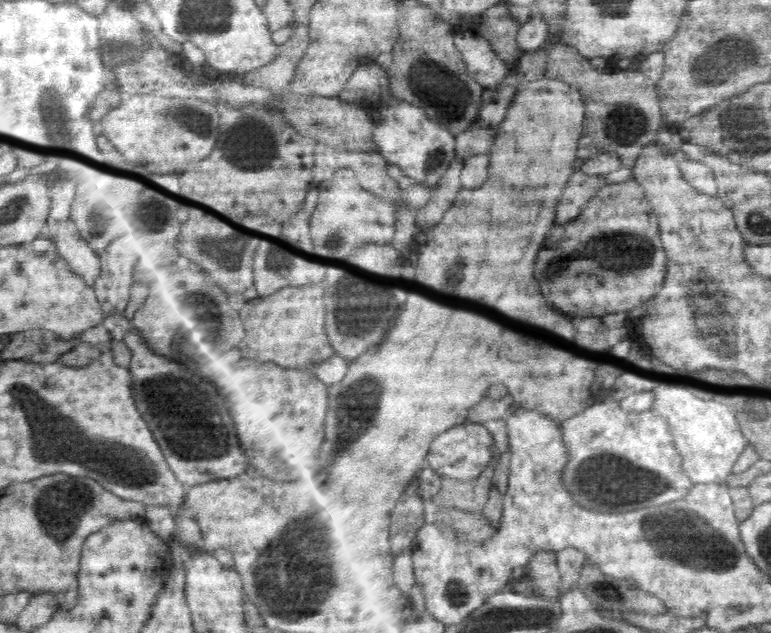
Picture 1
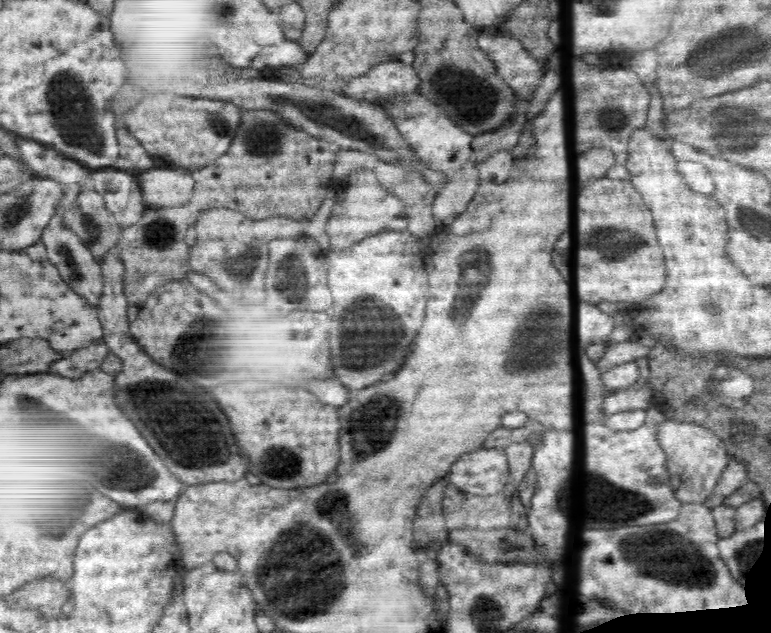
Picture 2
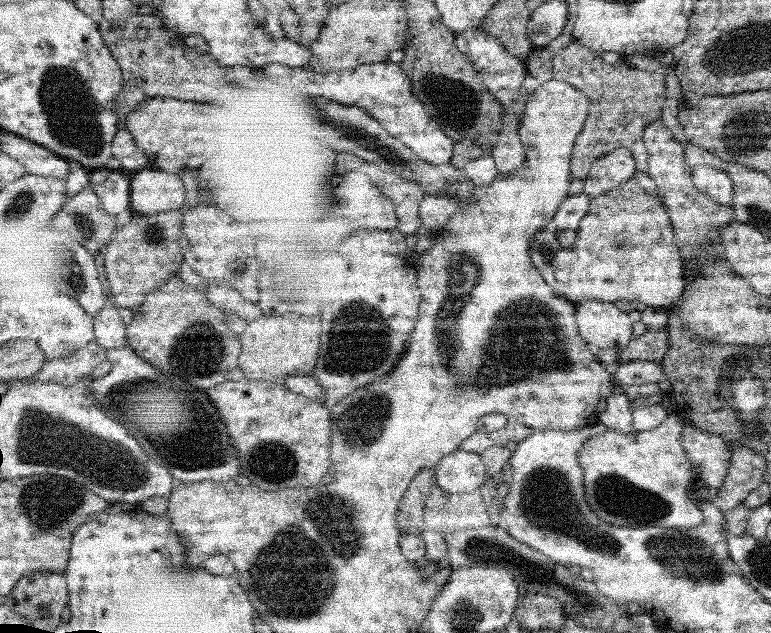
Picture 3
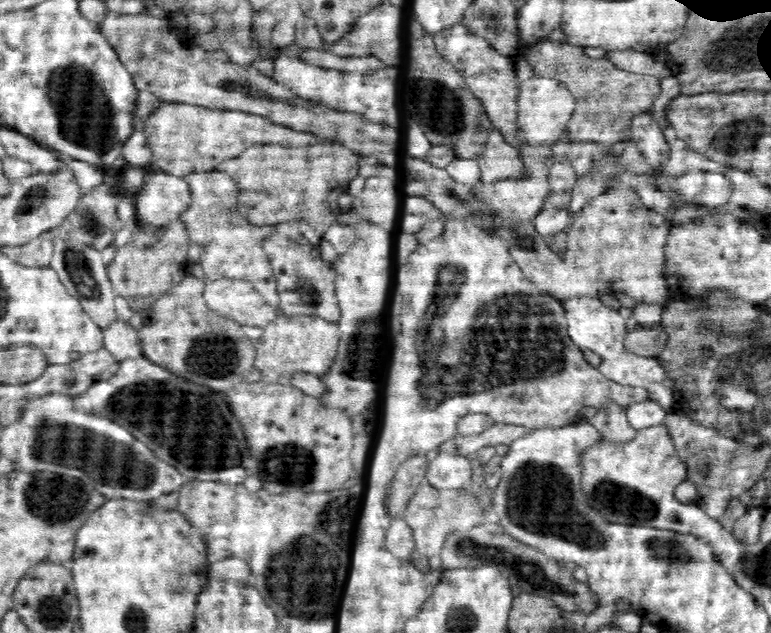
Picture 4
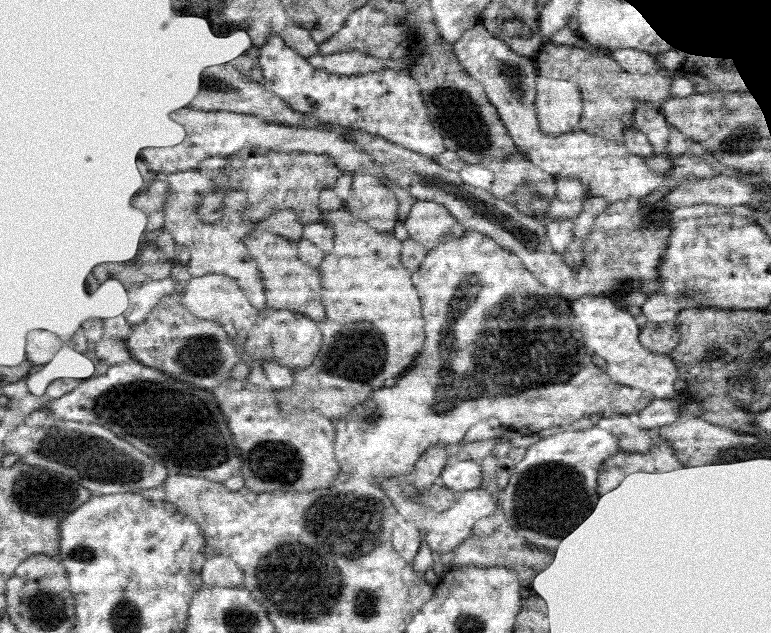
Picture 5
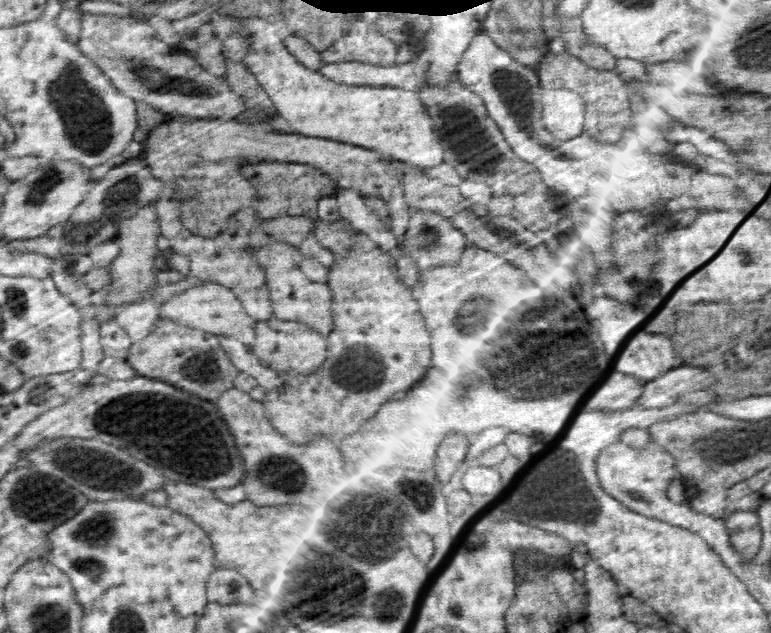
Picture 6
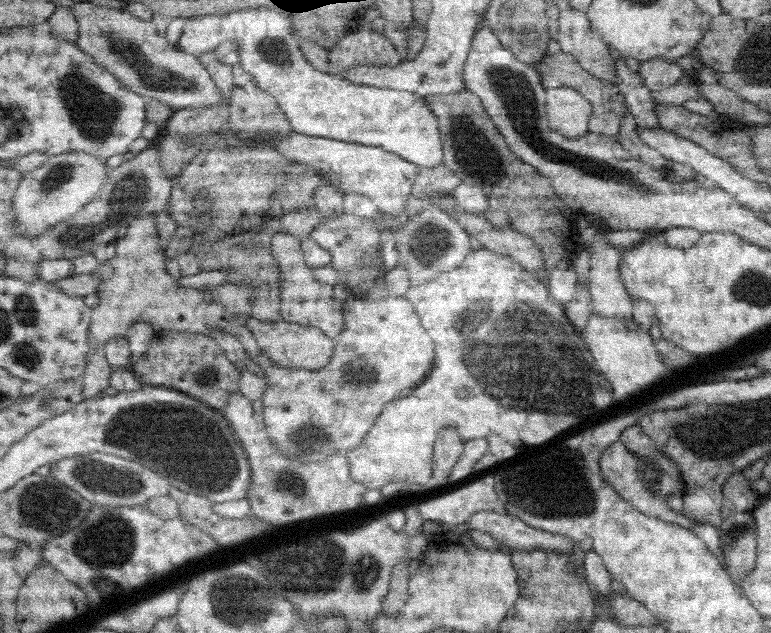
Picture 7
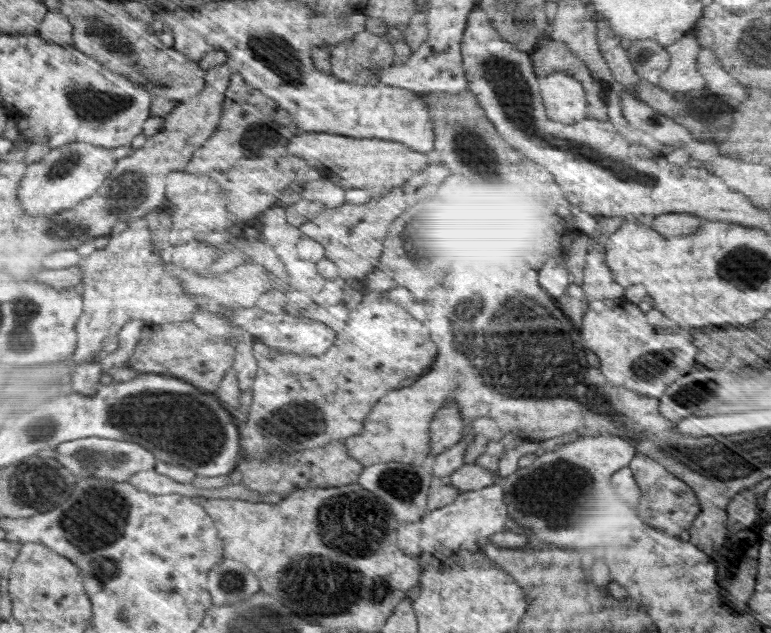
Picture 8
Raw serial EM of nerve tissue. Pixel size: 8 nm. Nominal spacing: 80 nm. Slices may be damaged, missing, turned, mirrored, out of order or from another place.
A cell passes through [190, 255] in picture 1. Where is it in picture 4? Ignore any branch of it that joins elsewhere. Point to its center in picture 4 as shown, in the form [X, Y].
[232, 249]

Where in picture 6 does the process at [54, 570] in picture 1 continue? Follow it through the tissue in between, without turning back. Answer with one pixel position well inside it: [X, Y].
[22, 509]

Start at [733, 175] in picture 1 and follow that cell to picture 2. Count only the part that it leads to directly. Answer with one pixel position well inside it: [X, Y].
[748, 196]

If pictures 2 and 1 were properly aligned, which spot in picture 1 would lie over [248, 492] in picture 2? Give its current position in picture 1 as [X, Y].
[248, 489]

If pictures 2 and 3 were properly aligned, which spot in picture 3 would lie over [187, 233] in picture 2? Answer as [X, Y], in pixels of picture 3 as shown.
[180, 233]

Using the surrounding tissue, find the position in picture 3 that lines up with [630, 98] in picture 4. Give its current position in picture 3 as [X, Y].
[639, 99]

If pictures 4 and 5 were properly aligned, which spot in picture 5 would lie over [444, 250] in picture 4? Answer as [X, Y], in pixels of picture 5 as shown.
[459, 252]

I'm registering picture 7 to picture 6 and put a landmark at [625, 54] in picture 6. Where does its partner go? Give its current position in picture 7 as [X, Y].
[628, 55]

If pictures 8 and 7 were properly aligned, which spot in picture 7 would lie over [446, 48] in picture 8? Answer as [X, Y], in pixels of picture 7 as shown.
[449, 55]

